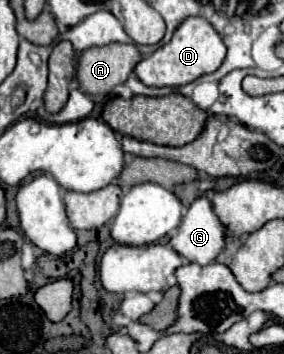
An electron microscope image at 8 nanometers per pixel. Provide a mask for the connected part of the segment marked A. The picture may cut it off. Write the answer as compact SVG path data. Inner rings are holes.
M110 43L86 49L78 63L80 89L88 95L108 95L116 85L124 83L140 61L136 45Z

